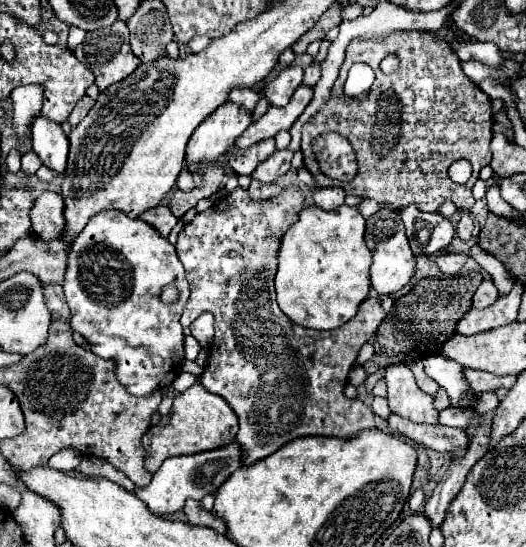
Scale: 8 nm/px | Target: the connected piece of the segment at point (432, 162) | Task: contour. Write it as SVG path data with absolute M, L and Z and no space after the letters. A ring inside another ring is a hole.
M413 31L407 35L391 35L383 41L371 41L371 39L353 39L347 47L345 63L341 65L339 79L335 81L333 93L329 103L321 107L321 111L303 127L303 155L305 155L305 167L315 175L315 181L319 187L343 187L347 195L367 197L381 205L395 205L395 211L405 209L407 205L415 205L419 211L437 213L439 207L449 199L457 205L457 209L469 211L475 203L471 195L473 183L479 179L479 171L491 163L491 151L489 143L493 137L493 111L491 111L491 99L485 95L461 69L461 61L455 55L455 51L449 47L449 43L437 39L431 31ZM395 53L401 59L401 67L393 75L383 75L379 69L379 63L383 55ZM353 63L367 63L375 71L375 83L369 93L363 93L361 97L345 97L343 95L343 83L347 79L347 71ZM323 133L339 133L347 137L351 143L359 171L353 177L351 183L333 181L327 175L317 175L317 157L311 149L313 141ZM457 159L467 159L473 165L473 173L465 185L457 185L449 179L447 169Z

